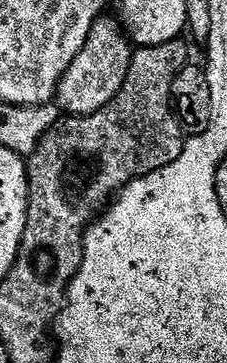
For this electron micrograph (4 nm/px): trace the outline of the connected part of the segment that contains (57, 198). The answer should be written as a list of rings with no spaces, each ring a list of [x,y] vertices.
[[[178,39],[134,48],[127,77],[105,107],[86,117],[62,116],[51,131],[43,135],[35,151],[27,157],[27,236],[41,239],[43,235],[59,235],[61,249],[81,249],[87,220],[65,194],[69,189],[65,180],[76,161],[97,161],[97,170],[89,185],[89,197],[93,201],[108,202],[133,178],[151,175],[179,159],[186,138],[173,115],[169,96],[175,75],[179,75],[181,68],[191,61],[189,49],[183,42]]]

